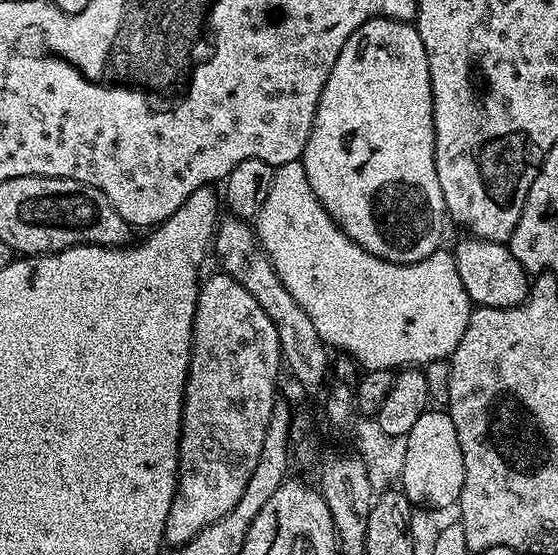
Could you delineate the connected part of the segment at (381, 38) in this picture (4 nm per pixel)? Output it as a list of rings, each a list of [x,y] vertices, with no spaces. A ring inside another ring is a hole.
[[[370,19],[361,24],[345,41],[339,50],[337,61],[325,81],[325,89],[321,89],[321,101],[317,101],[317,113],[313,117],[313,129],[309,133],[309,141],[303,150],[301,160],[305,169],[305,177],[309,177],[309,185],[321,201],[321,205],[333,217],[333,221],[361,249],[373,253],[379,259],[390,263],[419,263],[433,252],[440,250],[443,239],[443,219],[448,218],[445,197],[441,193],[441,181],[437,181],[437,161],[435,160],[435,126],[433,125],[433,89],[429,81],[429,57],[425,53],[425,45],[421,45],[421,37],[414,22],[402,23],[399,19]]]

